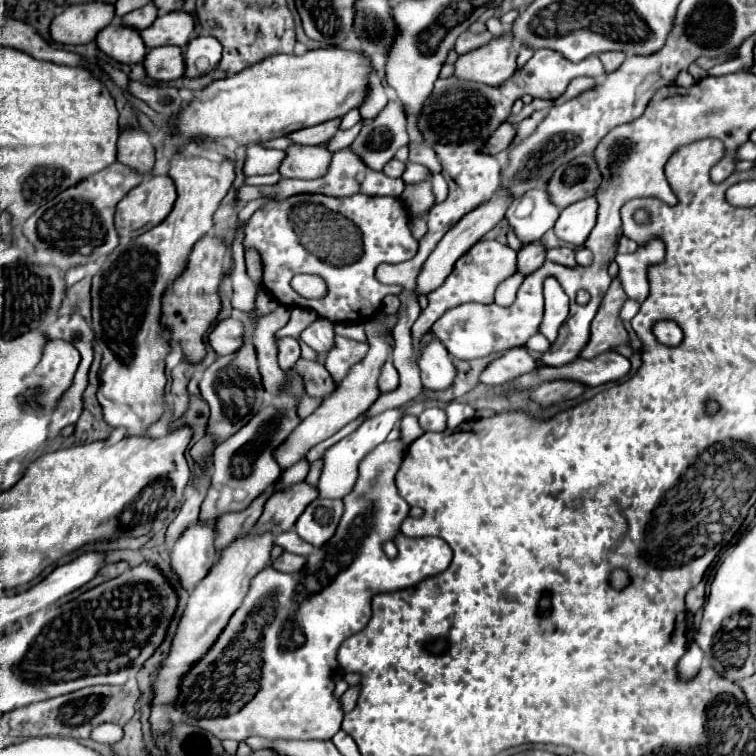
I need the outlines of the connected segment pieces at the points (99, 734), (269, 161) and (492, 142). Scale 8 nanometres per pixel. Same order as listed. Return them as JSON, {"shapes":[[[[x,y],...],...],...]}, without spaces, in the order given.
{"shapes":[[[[102,723],[96,729],[92,729],[90,739],[98,743],[116,743],[118,739],[122,739],[122,727],[116,723]]],[[[248,145],[248,153],[246,153],[246,161],[244,161],[244,175],[276,173],[282,159],[284,159],[282,151],[264,149],[260,145]]],[[[510,123],[500,125],[500,129],[496,129],[492,133],[492,137],[488,139],[488,153],[496,155],[496,153],[508,149],[510,143],[512,143],[512,139],[514,139],[514,135],[516,135],[516,127],[514,125],[510,125]]]]}

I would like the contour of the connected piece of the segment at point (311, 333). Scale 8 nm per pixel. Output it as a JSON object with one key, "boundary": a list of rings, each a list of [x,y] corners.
{"boundary":[[[318,319],[316,323],[312,323],[300,337],[308,343],[308,347],[312,347],[318,355],[318,359],[322,361],[326,357],[326,353],[334,347],[334,323],[326,321],[326,319]]]}

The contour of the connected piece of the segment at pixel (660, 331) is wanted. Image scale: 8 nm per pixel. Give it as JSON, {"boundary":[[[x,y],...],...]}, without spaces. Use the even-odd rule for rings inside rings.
{"boundary":[[[660,321],[654,327],[654,335],[662,345],[668,345],[668,347],[676,347],[682,343],[682,331],[674,321]]]}

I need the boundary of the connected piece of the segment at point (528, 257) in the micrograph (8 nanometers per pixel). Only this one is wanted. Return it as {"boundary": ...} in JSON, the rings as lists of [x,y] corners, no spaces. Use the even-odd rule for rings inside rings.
{"boundary":[[[542,241],[524,243],[518,251],[518,271],[532,273],[546,261],[546,247]]]}

